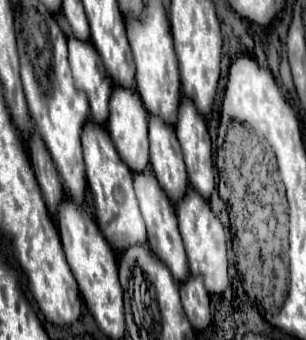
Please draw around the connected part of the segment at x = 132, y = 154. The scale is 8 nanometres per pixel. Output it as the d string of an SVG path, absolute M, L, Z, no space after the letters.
M114 87L110 97L110 117L106 125L110 139L120 155L120 159L128 165L132 173L140 173L148 169L148 111L140 103L136 91L124 91L124 87Z

